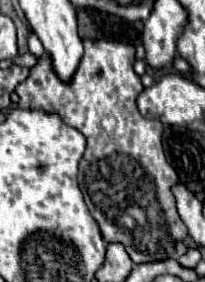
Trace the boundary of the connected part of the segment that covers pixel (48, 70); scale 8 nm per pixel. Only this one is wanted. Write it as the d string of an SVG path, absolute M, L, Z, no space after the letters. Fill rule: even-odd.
M84 39L84 57L70 81L62 81L54 73L54 65L50 55L36 57L36 65L30 67L30 75L16 87L20 93L20 107L22 109L56 109L64 115L66 123L76 127L86 137L86 151L80 161L80 191L84 193L84 201L100 225L102 237L108 243L124 243L126 253L134 263L144 261L160 261L174 255L174 243L182 241L188 235L186 225L176 213L176 203L170 187L178 181L174 167L164 157L162 147L162 123L150 121L140 115L136 107L136 97L144 89L140 77L132 69L134 63L134 47L128 43L118 41L104 41L104 39ZM128 155L136 163L106 163L116 161L116 157Z

